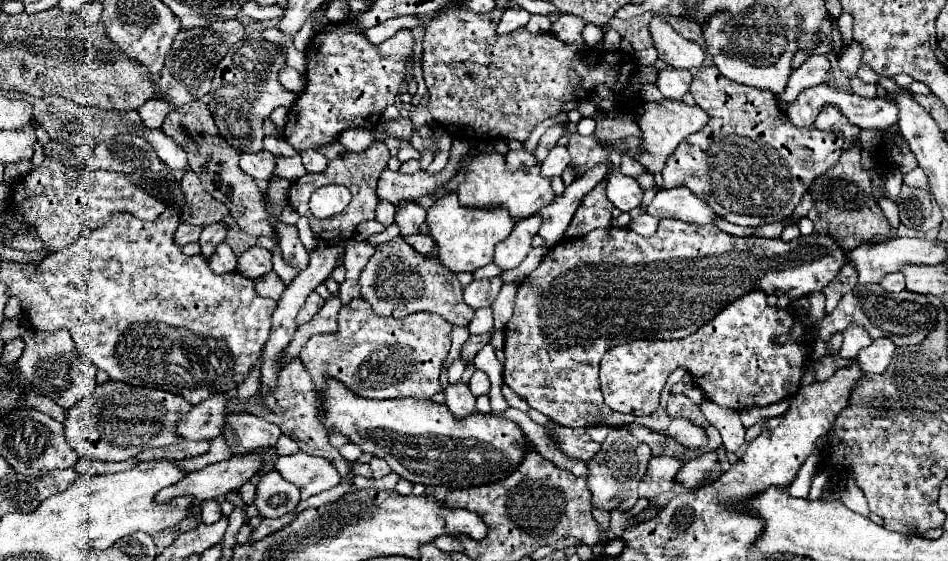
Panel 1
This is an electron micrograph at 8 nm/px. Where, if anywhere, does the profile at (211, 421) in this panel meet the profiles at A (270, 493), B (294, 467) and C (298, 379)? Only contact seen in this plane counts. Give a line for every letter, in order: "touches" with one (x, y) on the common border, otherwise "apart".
A: apart
B: apart
C: touches (224, 404)

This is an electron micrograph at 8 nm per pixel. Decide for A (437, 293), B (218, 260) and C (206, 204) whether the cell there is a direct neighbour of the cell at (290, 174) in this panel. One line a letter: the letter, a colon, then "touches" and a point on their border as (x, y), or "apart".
A: apart
B: apart
C: apart

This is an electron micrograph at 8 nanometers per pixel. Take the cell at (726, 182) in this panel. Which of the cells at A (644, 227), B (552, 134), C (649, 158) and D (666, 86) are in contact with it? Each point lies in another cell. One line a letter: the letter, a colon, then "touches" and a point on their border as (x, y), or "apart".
A: apart
B: apart
C: touches (688, 135)
D: touches (691, 80)

